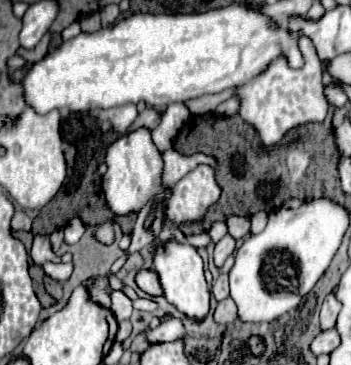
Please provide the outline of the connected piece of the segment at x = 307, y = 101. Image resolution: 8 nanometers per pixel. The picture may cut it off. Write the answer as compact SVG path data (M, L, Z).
M300 39L300 49L304 51L306 59L302 69L290 69L284 59L276 59L276 63L272 63L264 75L258 75L252 79L252 83L238 87L242 97L240 117L256 127L264 145L278 143L292 127L310 121L324 121L328 115L328 103L322 93L322 63L316 59L316 51L312 51L312 43L308 43L308 39Z

